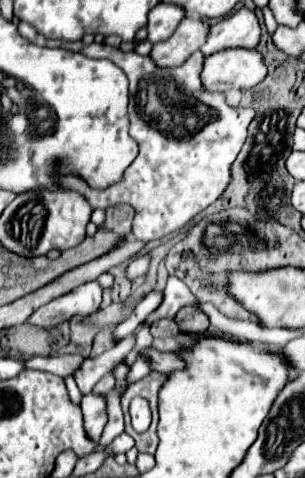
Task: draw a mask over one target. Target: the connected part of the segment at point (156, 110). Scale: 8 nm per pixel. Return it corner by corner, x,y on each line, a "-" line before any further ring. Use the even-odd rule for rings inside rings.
19,23
19,33
37,45
45,45
45,47
65,47
77,53
83,53
91,59
109,59
113,61
117,67
121,67
125,71
125,75
129,77
129,117
131,117
131,135
139,141
139,155
137,159
131,163
131,167
125,171
123,179
115,185
111,185
105,191
95,191
91,187
85,185
83,179
79,177
67,177
65,183
69,185
69,189
79,191
81,195
85,195
85,199
89,201
89,205
95,209
107,209
109,205
115,203
129,203
136,211
132,222
132,234
141,241
151,241
151,239
161,239
167,237
171,233
177,233
185,227
189,227
191,219
195,215
199,215
203,209
207,209
211,203
215,203
225,187
229,185
231,179
231,165
237,159
245,139
247,139
247,127
255,117
255,109
251,107
231,107
225,101
223,93
207,93
201,85
199,73
203,67
203,53
195,51
183,65
173,67
173,69
159,69
151,63
149,57
141,57
135,51
127,51
123,53
117,47
109,47
109,45
99,45
99,43
91,43
85,45
81,41
75,43
65,43
61,39
45,39
39,31
33,31
33,27
29,27
29,23
-
147,85
155,85
155,93
149,95
145,93
145,99
141,99
145,105
139,103
139,97
143,97
143,89
147,89

